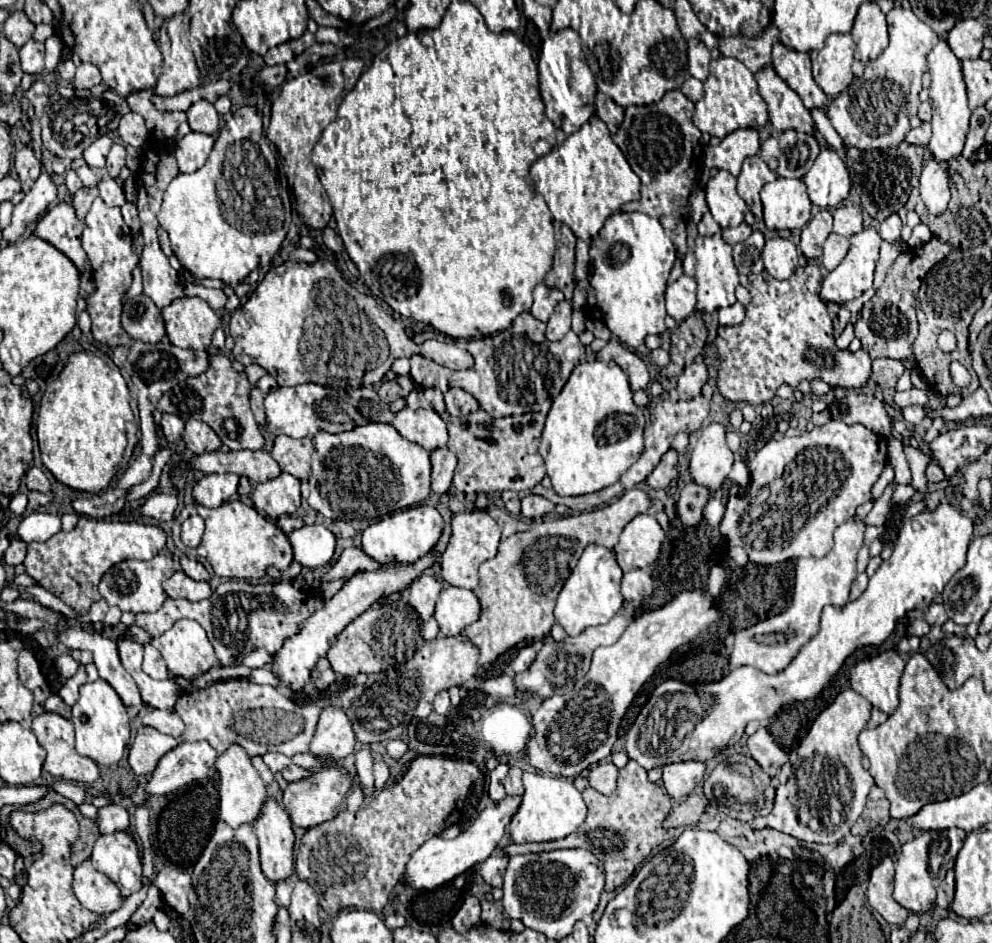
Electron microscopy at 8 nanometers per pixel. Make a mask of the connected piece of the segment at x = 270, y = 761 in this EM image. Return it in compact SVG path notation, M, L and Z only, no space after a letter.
M278 752L264 754L264 756L262 756L262 760L264 760L264 764L266 764L274 774L276 774L276 772L280 772L282 768L286 768L286 766L290 766L290 764L292 764L292 760L290 760L288 756L278 754Z

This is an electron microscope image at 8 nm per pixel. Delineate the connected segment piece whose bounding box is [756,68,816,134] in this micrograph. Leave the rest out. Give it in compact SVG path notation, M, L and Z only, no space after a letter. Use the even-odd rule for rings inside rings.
M764 68L756 74L758 90L768 104L770 124L778 130L796 130L804 134L814 134L816 126L810 110L802 104L800 96L774 72L774 68Z

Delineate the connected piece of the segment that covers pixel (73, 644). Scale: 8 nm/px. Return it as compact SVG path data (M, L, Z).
M64 628L58 632L58 638L70 650L78 648L78 650L90 650L94 654L94 664L100 672L100 678L106 680L118 692L124 706L142 706L144 704L136 682L124 670L118 658L116 642L96 632L84 632L80 628Z

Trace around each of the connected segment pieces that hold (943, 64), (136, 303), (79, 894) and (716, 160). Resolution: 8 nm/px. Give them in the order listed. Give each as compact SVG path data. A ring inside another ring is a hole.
M940 40L934 50L928 56L928 68L930 68L930 76L932 76L932 84L930 84L930 104L932 104L932 140L928 144L930 154L938 160L938 162L948 162L956 156L960 156L964 142L966 142L966 134L968 134L968 120L970 120L970 108L968 108L968 100L966 100L966 86L964 86L964 78L962 78L962 70L960 70L960 60L952 54L950 46Z
M140 294L136 298L128 298L122 310L122 328L140 342L156 344L166 336L164 320L156 304Z
M84 860L74 869L74 894L88 910L108 916L124 904L120 888L102 872L98 872L90 860Z
M754 128L736 130L732 134L728 134L718 146L706 148L704 166L709 169L728 170L730 174L738 176L744 158L754 156L758 150L760 150L758 130L754 130Z

